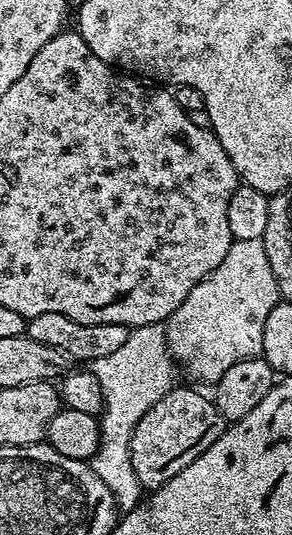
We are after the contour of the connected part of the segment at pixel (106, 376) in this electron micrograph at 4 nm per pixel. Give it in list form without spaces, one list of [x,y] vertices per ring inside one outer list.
[[[136,325],[131,329],[129,339],[125,339],[117,351],[105,355],[105,359],[94,361],[93,372],[97,383],[101,383],[103,411],[99,422],[101,440],[89,464],[113,493],[116,506],[126,511],[135,508],[141,500],[141,486],[131,462],[131,436],[135,424],[145,411],[149,411],[149,407],[153,407],[153,403],[157,403],[157,399],[161,399],[161,395],[176,388],[177,366],[171,360],[167,339],[160,326]]]

